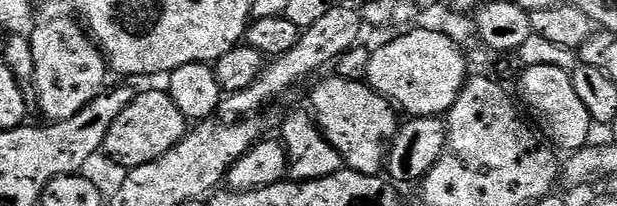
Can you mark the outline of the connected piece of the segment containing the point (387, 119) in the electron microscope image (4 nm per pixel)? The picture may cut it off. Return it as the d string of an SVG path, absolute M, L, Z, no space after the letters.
M330 76L313 90L311 113L325 139L339 152L342 163L360 174L380 175L389 159L389 149L397 135L398 107L375 93L365 82Z

